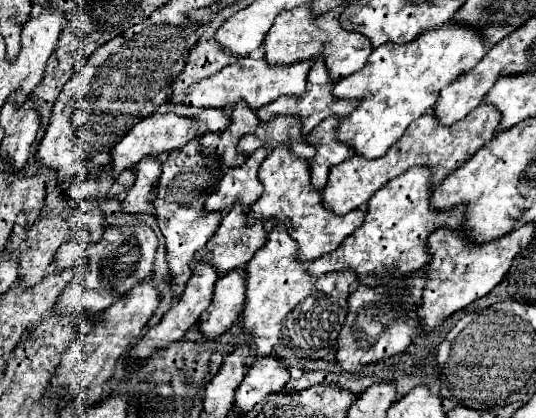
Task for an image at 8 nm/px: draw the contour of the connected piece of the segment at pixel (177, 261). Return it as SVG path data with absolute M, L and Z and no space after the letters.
M198 140L188 142L186 148L174 150L168 154L166 164L162 166L162 182L158 186L158 198L154 202L156 208L156 220L160 226L160 232L166 238L166 262L170 272L170 290L174 298L178 300L186 280L190 278L190 262L194 256L206 246L214 230L220 226L220 218L224 214L206 214L202 212L202 198L214 188L214 182L222 178L222 168L218 168L216 156L204 156L200 154Z

